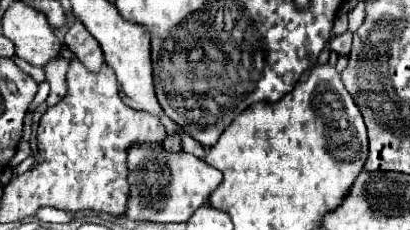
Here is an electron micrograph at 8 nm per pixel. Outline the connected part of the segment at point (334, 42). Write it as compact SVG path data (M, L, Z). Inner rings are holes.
M343 33L339 37L333 37L329 41L329 51L331 53L337 53L337 55L349 55L349 49L351 49L351 33Z

